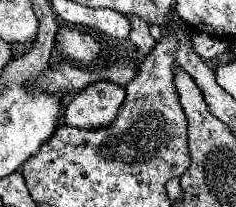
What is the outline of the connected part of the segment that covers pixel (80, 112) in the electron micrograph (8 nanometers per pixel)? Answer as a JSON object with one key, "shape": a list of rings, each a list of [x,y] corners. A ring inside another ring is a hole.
{"shape":[[[95,81],[79,91],[65,109],[65,123],[77,129],[101,129],[113,123],[125,89],[111,81]]]}

